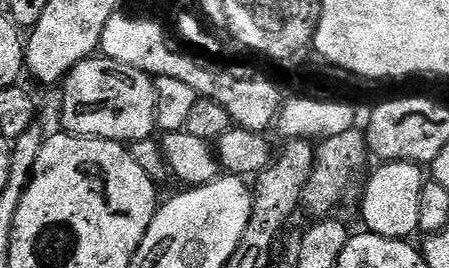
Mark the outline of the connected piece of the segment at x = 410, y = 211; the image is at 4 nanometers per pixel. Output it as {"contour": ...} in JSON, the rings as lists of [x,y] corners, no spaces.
{"contour":[[[391,160],[376,165],[378,168],[369,176],[365,193],[361,196],[361,220],[366,229],[383,238],[409,240],[412,232],[419,229],[419,206],[421,194],[427,183],[422,165]]]}

